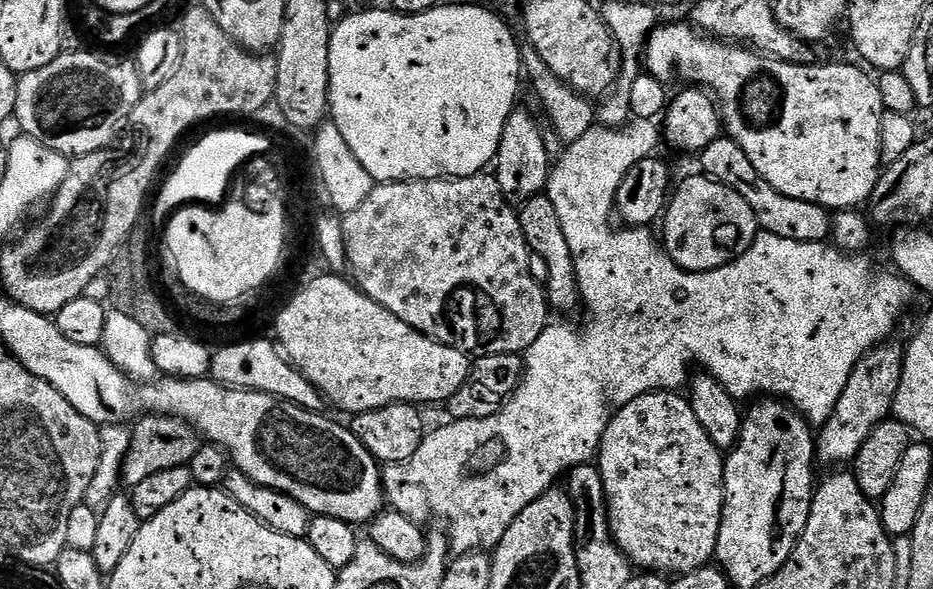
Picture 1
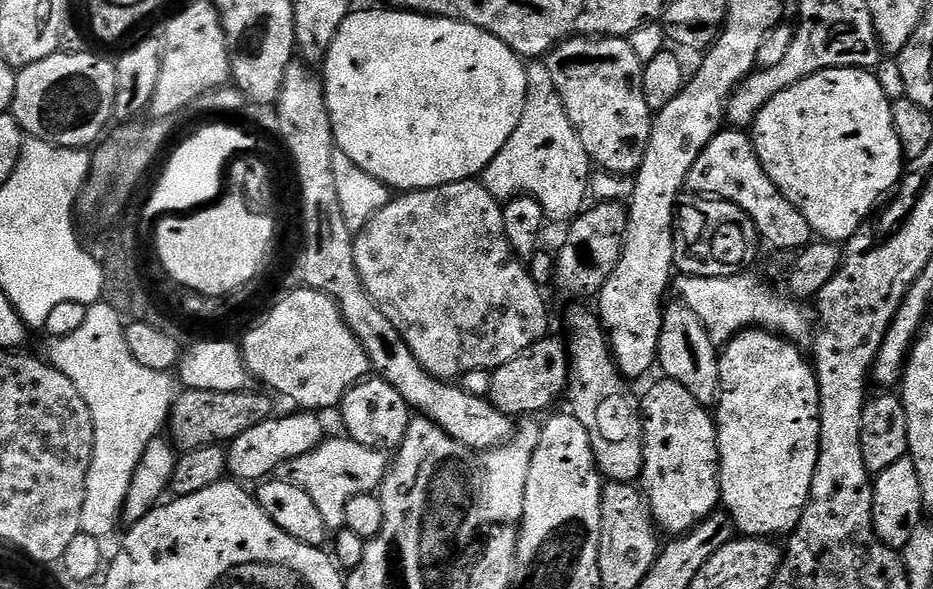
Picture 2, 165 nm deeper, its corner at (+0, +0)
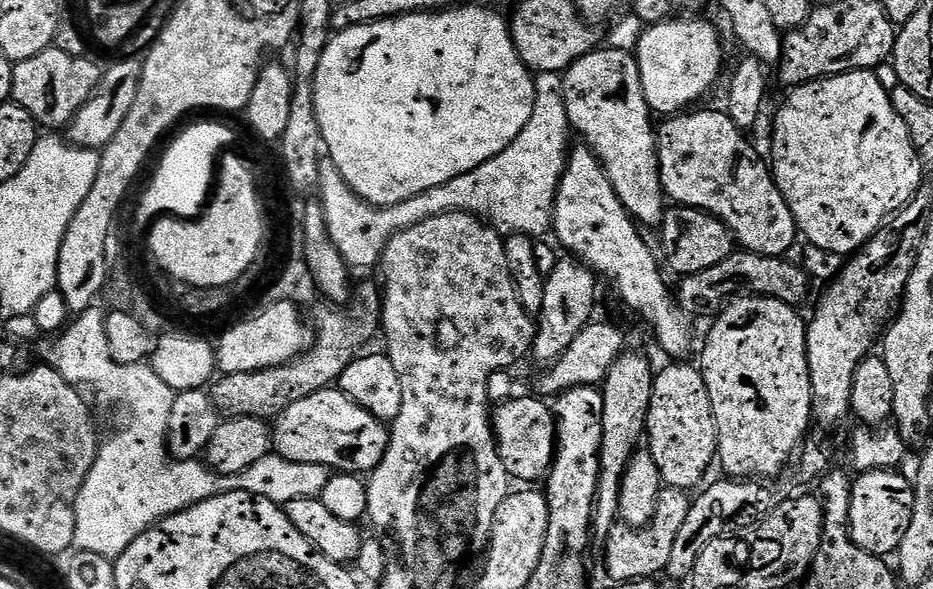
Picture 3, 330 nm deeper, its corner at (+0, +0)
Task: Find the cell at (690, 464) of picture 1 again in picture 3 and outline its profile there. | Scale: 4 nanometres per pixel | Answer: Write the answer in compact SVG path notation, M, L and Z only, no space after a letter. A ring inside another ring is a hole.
M668 362L661 372L659 369L655 373L648 411L646 448L652 453L654 462L658 462L661 481L667 487L693 490L705 483L704 475L717 459L718 430L704 375L699 367L692 365L691 368L684 363L688 362Z

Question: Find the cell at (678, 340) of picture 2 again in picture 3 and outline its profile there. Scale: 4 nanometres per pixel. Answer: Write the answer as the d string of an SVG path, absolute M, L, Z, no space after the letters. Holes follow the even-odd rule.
M579 147L571 149L570 155L567 157L567 168L564 170L564 176L561 178L557 190L551 226L551 231L554 235L556 234L555 243L560 248L564 247L568 251L565 253L571 254L581 264L588 265L593 272L597 274L605 272L612 279L612 284L616 287L617 294L624 299L625 306L633 308L652 327L652 332L656 335L661 350L668 355L668 358L687 357L684 355L692 348L693 317L682 310L670 284L668 288L659 266L656 265L655 254L648 249L647 242L640 237L641 229L622 206L618 194L614 194L614 186L610 186L610 178L604 167L601 166L599 158L593 154L591 148Z

